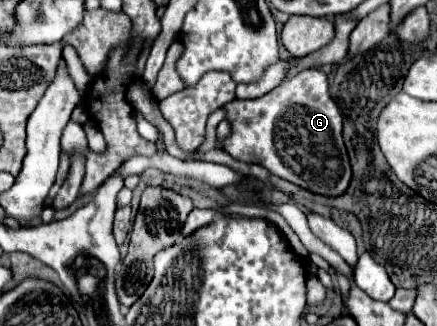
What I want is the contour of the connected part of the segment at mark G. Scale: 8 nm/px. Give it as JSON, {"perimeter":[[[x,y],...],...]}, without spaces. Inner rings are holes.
{"perimeter":[[[318,68],[302,70],[292,80],[280,84],[278,88],[270,90],[268,94],[264,94],[256,100],[238,100],[236,98],[236,100],[228,102],[226,110],[228,110],[226,118],[232,124],[232,134],[224,142],[224,150],[232,158],[236,158],[240,162],[248,162],[248,164],[262,164],[274,176],[280,176],[296,186],[316,192],[316,194],[338,196],[338,194],[346,192],[352,172],[350,172],[348,154],[346,154],[346,148],[342,142],[342,116],[340,116],[338,106],[334,104],[334,100],[328,94],[328,76],[322,70],[318,70]]]}

